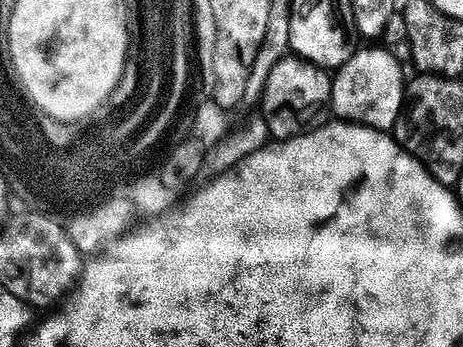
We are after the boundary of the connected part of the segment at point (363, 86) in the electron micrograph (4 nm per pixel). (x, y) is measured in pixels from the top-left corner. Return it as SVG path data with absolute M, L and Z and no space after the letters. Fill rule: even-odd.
M369 44L366 48L356 50L342 66L336 67L332 75L333 87L331 88L331 110L338 119L347 122L356 122L358 126L370 126L376 130L392 131L401 107L405 104L405 87L407 74L404 74L403 63L395 58L392 49L380 50L377 44Z

